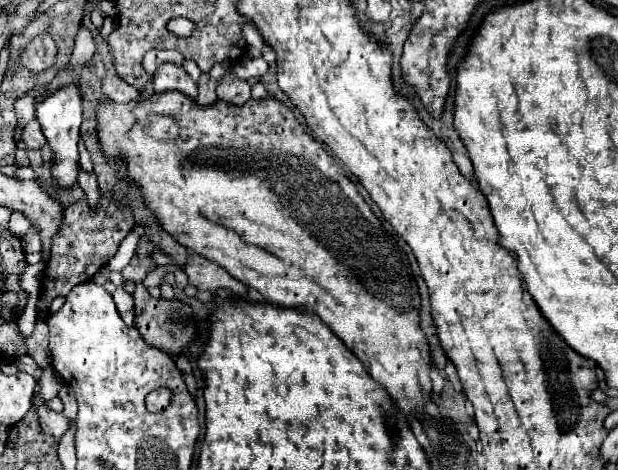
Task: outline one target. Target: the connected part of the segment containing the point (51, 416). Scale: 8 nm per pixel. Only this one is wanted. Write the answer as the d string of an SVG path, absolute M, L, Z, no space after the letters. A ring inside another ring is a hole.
M38 393L34 395L34 405L32 407L38 411L38 421L40 421L40 427L46 435L52 435L52 437L60 439L66 433L68 419L62 413L56 413L56 411L48 409L46 401Z

